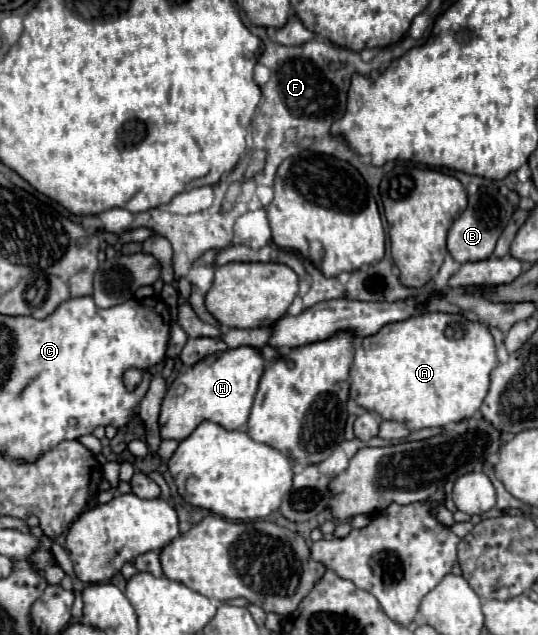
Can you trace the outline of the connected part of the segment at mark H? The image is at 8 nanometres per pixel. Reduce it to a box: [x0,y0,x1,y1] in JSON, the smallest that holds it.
[158,347,264,441]

